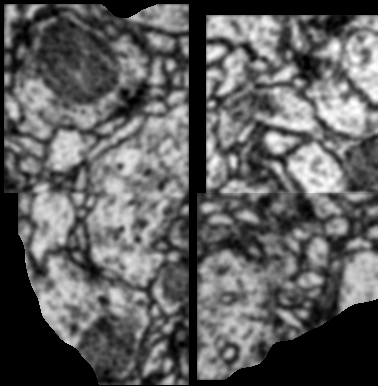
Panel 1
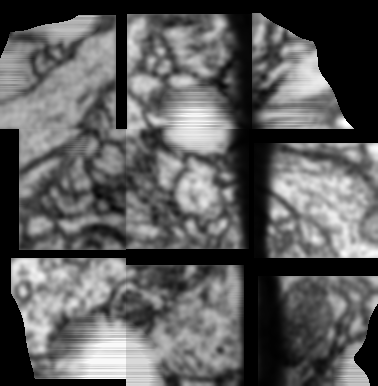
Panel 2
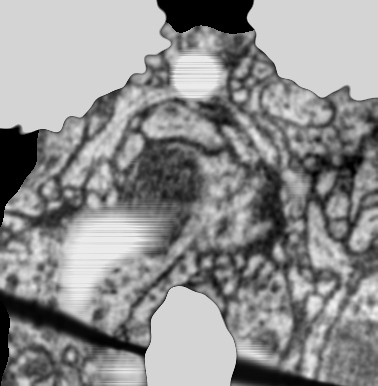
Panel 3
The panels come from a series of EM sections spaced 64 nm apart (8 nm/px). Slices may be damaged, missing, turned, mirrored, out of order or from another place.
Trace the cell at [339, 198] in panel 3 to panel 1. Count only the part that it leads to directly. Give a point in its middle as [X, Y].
[235, 69]

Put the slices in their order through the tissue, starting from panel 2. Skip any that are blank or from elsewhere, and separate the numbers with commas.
2, 1, 3

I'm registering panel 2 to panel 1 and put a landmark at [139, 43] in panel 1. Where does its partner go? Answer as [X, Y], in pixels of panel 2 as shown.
[309, 243]

